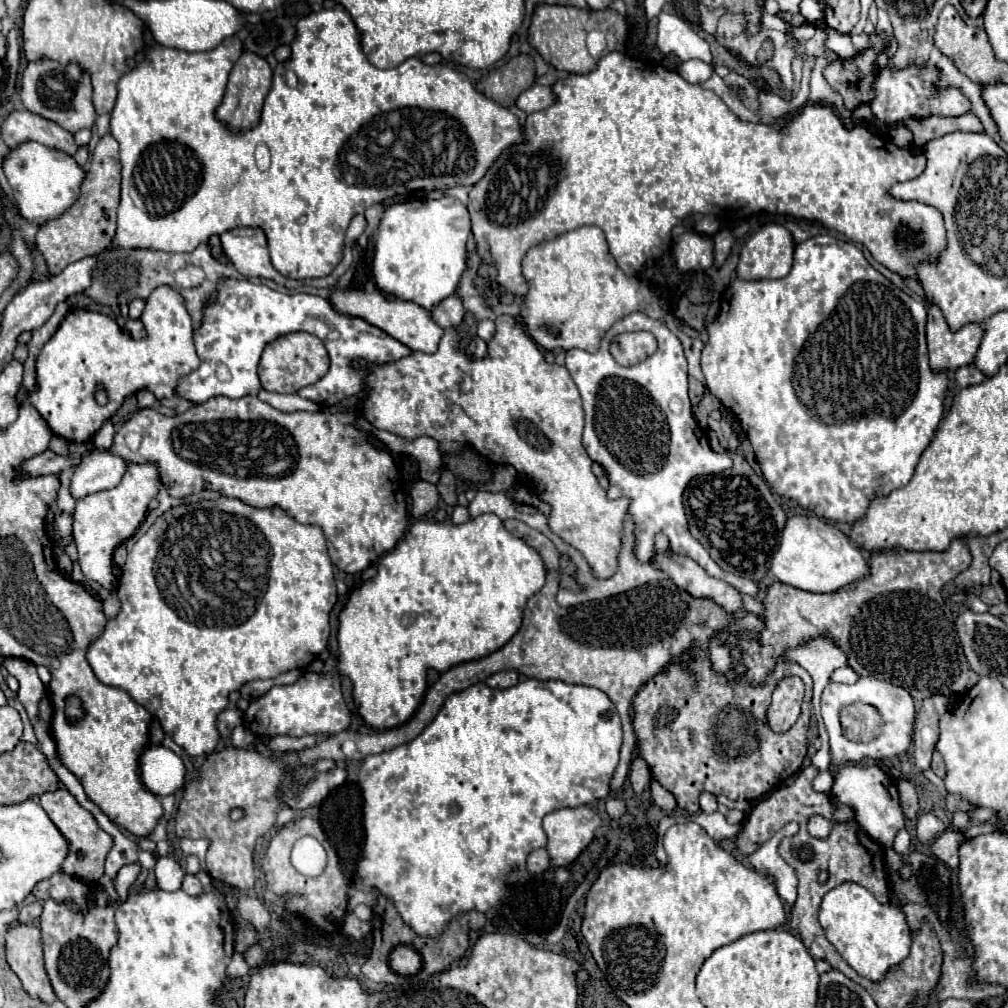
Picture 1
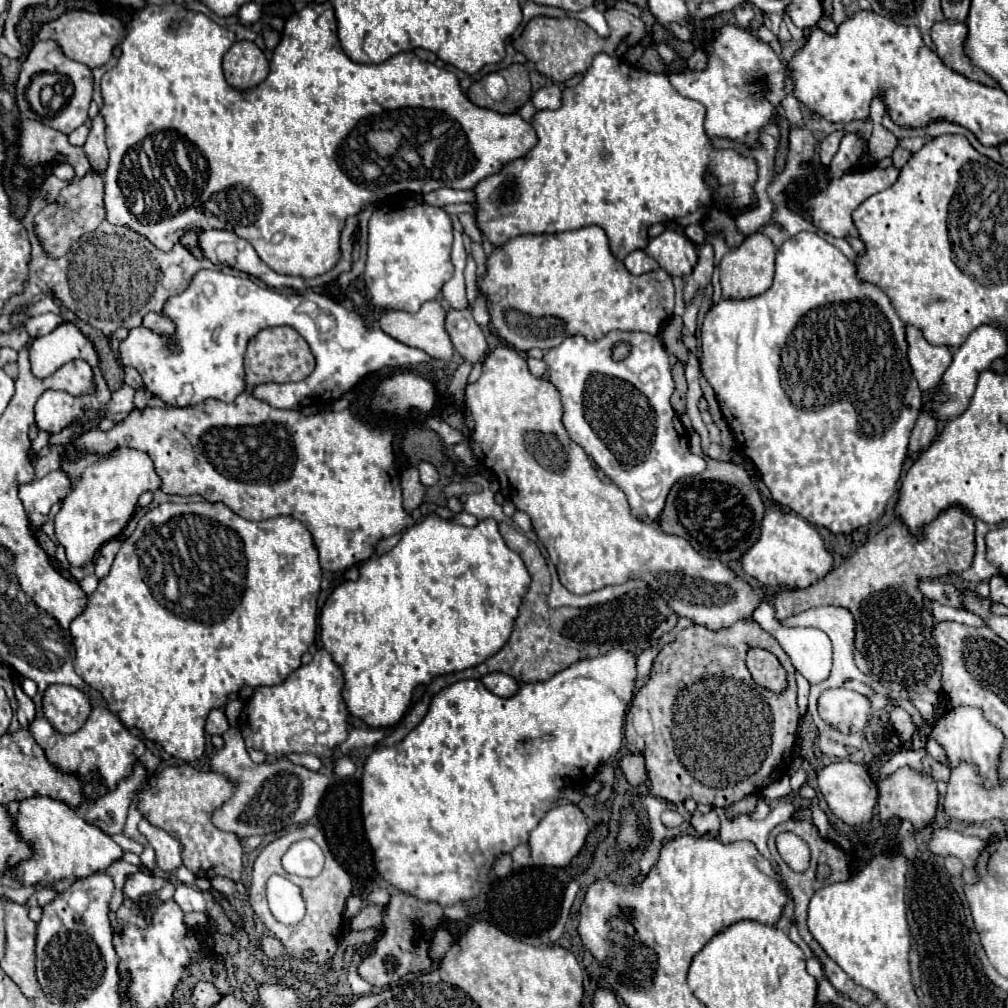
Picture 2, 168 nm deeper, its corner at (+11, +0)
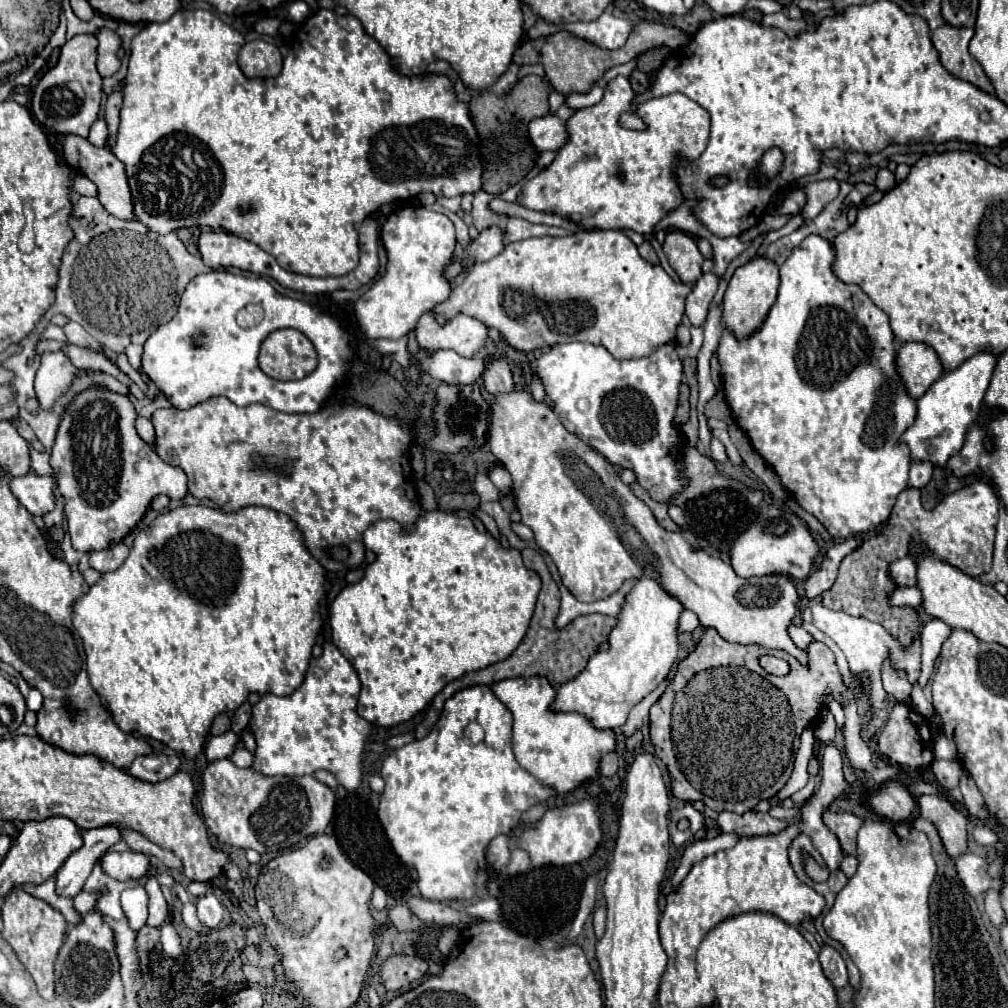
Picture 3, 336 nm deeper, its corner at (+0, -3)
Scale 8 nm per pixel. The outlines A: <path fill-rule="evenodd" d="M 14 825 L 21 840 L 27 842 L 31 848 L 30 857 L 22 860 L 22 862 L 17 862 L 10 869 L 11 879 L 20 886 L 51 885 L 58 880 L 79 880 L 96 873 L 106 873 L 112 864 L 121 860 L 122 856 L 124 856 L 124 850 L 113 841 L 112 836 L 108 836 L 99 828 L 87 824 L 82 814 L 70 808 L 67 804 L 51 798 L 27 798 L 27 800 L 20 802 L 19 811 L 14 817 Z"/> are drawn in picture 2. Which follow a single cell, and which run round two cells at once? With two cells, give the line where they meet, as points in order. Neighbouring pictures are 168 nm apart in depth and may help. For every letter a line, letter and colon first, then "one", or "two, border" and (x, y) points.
A: one

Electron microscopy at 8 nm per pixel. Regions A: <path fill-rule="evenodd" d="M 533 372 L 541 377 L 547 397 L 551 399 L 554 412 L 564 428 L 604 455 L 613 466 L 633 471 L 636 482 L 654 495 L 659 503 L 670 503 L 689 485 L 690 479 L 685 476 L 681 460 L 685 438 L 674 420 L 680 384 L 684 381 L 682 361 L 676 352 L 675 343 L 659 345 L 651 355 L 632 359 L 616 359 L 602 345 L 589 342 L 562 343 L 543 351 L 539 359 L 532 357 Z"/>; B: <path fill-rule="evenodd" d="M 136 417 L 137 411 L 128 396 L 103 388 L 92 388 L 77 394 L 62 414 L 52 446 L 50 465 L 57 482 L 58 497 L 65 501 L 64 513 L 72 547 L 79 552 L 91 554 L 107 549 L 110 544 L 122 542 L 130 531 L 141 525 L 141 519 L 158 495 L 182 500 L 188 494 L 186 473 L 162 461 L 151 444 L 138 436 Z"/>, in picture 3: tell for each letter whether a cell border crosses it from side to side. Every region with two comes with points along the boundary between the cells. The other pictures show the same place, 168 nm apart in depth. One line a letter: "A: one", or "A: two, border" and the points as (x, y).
A: one
B: one

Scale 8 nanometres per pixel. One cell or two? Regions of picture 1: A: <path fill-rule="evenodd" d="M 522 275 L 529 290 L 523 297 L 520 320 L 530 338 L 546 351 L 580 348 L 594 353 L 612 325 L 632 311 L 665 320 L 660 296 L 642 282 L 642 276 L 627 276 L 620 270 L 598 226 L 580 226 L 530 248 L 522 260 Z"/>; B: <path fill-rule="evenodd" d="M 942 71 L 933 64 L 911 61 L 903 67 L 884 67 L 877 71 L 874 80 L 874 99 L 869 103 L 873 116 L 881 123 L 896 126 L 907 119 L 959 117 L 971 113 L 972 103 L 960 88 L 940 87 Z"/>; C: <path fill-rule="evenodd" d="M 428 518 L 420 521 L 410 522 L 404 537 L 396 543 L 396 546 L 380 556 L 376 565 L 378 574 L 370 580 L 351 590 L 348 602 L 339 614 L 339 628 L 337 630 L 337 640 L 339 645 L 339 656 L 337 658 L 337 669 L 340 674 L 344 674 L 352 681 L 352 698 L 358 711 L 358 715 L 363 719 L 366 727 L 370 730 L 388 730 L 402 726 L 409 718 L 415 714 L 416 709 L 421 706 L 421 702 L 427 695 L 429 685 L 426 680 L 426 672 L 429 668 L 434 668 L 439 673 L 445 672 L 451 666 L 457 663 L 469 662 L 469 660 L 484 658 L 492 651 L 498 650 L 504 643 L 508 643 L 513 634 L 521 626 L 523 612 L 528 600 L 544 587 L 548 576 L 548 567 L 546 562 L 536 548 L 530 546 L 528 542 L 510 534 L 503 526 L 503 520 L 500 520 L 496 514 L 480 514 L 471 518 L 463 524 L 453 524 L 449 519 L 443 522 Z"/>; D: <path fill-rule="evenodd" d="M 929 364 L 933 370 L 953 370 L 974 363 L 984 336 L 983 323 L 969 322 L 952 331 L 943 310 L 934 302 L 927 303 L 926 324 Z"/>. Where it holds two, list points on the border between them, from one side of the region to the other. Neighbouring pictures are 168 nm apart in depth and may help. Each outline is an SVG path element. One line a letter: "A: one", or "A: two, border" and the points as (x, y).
A: one
B: one
C: one
D: one

